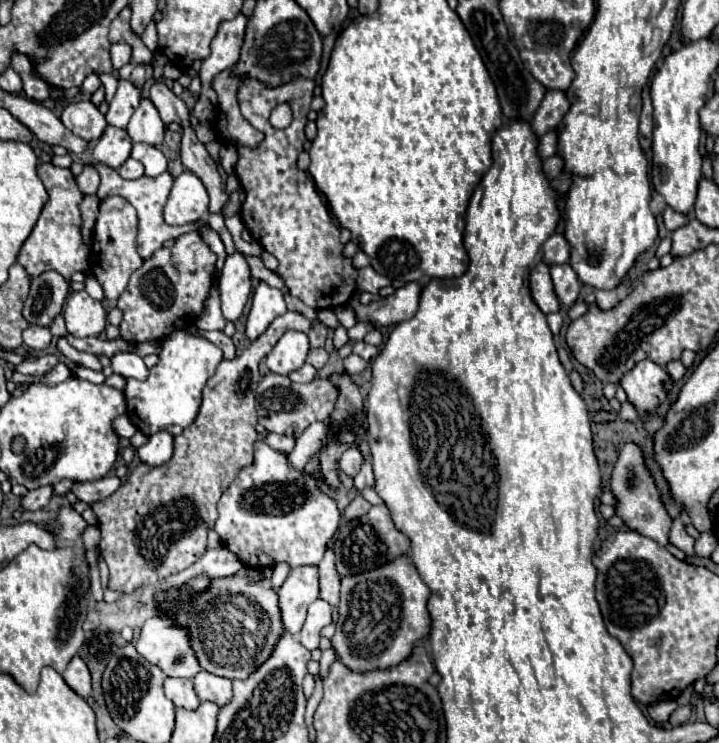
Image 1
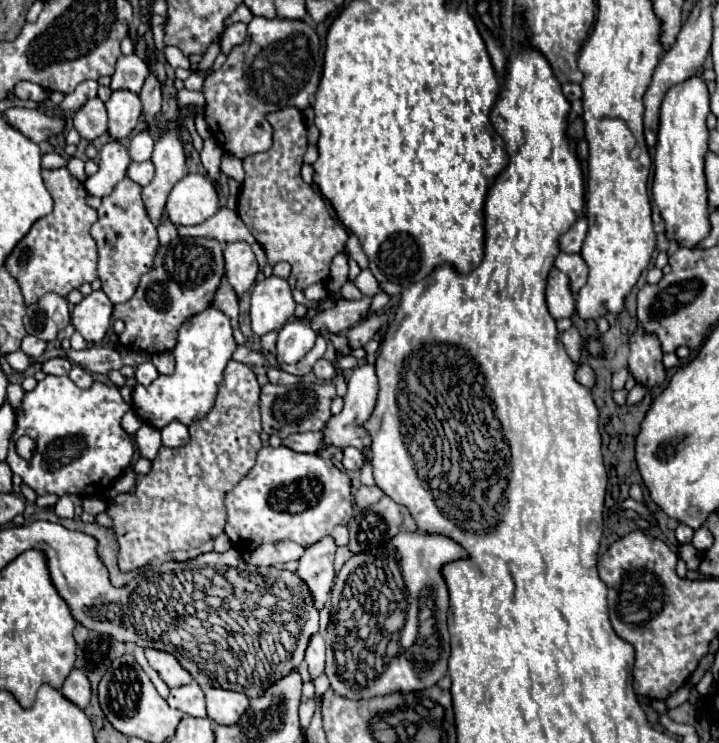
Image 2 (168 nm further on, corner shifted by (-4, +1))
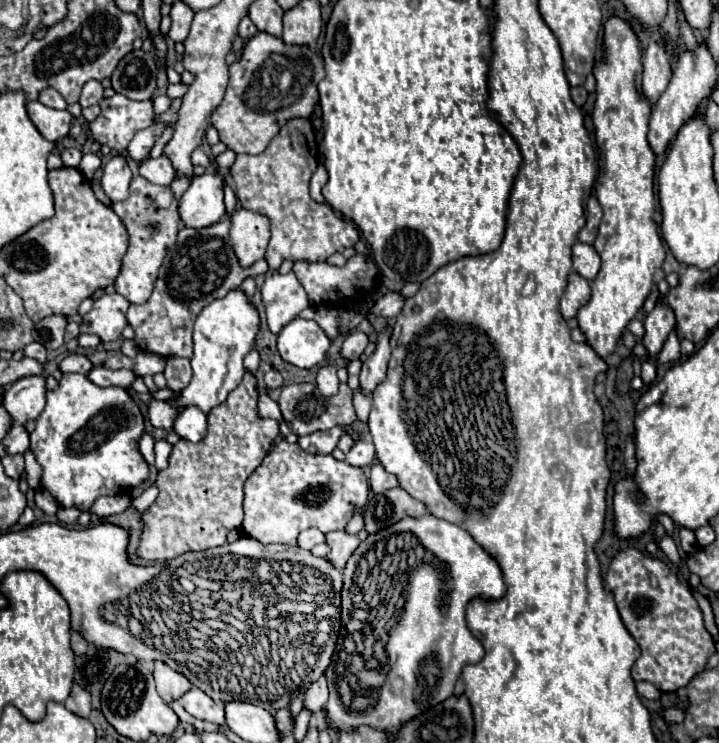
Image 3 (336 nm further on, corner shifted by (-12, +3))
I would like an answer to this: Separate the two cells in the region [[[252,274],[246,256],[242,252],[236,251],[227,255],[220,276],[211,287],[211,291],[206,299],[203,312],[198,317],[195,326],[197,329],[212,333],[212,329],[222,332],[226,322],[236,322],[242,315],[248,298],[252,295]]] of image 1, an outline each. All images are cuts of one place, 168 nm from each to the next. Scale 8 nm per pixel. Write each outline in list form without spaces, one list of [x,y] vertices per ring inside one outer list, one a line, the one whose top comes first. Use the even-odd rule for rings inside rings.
[[[236,251],[227,255],[220,276],[215,281],[219,288],[221,312],[227,322],[236,322],[252,295],[252,274],[246,256]]]
[[[214,284],[206,299],[203,312],[198,317],[195,326],[197,329],[205,330],[209,333],[213,332],[212,329],[218,329],[218,332],[222,332],[226,322],[227,319],[221,312],[219,288]]]

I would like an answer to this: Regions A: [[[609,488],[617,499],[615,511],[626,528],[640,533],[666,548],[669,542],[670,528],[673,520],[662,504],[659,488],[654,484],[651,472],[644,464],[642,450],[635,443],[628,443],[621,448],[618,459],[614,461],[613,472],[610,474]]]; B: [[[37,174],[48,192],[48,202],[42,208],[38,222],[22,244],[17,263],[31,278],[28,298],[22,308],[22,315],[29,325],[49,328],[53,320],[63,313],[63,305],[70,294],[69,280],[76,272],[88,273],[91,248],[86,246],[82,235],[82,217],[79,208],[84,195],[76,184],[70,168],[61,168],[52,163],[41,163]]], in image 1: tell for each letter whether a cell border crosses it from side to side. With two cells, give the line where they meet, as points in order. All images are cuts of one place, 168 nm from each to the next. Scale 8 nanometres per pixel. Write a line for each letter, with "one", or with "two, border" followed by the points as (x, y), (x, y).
A: one
B: two, border (31, 279), (45, 270), (55, 270), (68, 280)

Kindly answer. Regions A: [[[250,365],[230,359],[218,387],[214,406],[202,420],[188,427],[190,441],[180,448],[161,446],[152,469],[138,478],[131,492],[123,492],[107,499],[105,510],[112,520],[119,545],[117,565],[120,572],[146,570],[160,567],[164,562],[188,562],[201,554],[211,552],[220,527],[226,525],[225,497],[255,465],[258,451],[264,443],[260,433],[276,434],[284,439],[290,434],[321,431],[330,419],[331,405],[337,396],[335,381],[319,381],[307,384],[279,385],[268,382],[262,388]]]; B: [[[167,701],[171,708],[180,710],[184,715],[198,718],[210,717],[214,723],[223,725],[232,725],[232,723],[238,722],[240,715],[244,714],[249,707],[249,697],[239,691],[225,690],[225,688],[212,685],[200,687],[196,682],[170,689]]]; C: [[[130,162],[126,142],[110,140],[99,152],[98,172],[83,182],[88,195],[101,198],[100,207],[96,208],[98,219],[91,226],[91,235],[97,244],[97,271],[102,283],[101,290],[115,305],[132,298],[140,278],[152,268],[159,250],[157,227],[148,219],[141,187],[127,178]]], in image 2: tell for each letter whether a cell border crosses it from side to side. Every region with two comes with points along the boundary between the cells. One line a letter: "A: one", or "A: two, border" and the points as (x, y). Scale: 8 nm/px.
A: two, border (261, 388), (258, 397), (258, 408), (260, 425), (263, 430)
B: two, border (203, 687), (204, 702), (207, 716)
C: two, border (126, 177), (123, 177), (101, 199)

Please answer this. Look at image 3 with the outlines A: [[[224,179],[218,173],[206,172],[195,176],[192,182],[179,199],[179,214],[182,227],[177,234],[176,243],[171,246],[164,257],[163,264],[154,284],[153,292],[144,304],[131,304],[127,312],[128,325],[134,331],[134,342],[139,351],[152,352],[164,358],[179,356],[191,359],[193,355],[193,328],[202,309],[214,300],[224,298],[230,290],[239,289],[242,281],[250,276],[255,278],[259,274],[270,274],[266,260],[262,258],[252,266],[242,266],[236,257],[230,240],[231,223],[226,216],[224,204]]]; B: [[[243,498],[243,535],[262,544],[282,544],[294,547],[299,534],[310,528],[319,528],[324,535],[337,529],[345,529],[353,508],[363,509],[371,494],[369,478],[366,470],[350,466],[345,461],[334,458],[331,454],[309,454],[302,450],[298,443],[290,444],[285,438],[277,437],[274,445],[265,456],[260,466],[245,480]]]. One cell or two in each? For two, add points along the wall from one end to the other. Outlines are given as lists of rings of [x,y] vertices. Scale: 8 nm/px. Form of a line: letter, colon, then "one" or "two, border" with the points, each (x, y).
A: two, border (226, 216), (204, 227), (182, 226)
B: one

